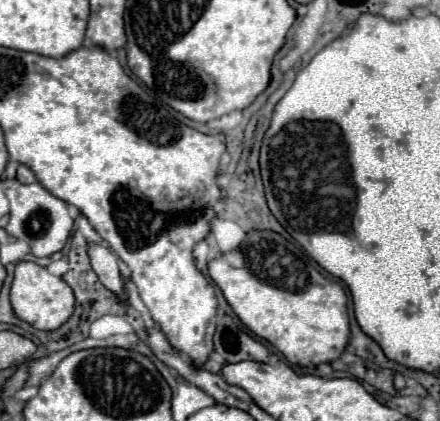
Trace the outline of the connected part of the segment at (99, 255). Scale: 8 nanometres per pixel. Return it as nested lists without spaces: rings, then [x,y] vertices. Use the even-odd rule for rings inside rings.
[[[90,244],[88,254],[90,254],[92,268],[94,268],[94,272],[98,274],[100,282],[102,282],[108,290],[112,290],[114,294],[118,294],[118,296],[124,300],[124,296],[122,296],[124,280],[122,280],[122,276],[120,276],[120,266],[118,266],[116,258],[110,254],[110,250],[106,250],[106,248],[98,246],[98,244]]]

